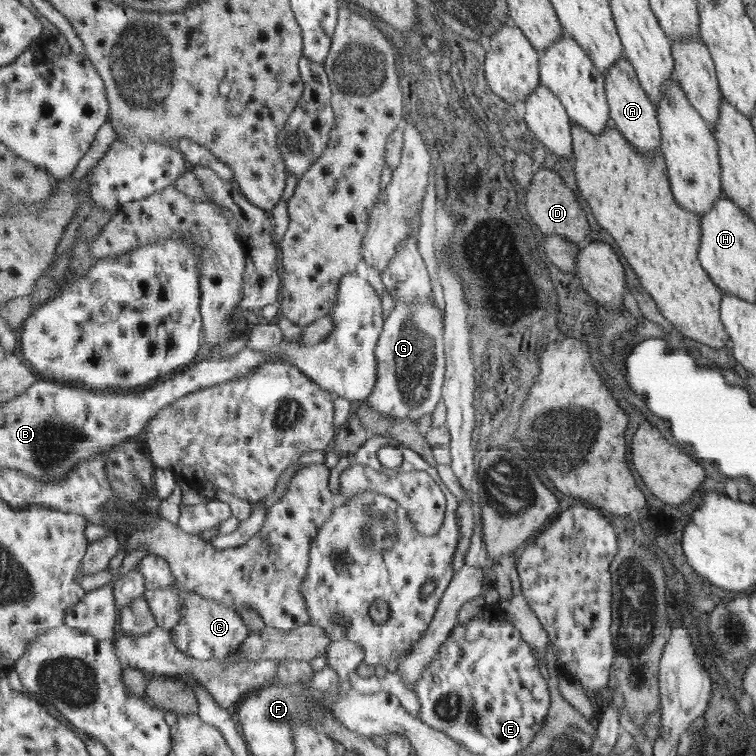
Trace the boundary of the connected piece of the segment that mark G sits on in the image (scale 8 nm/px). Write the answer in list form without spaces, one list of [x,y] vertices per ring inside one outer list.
[[[428,298],[413,306],[399,300],[394,303],[377,345],[378,382],[364,403],[375,413],[397,422],[405,418],[417,422],[425,414],[431,414],[442,397],[445,380],[443,316]]]

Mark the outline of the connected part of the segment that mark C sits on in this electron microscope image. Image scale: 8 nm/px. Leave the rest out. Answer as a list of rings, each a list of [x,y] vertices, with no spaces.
[[[183,591],[183,620],[179,621],[179,626],[173,627],[172,640],[178,645],[179,650],[188,657],[199,660],[222,660],[223,656],[237,651],[247,637],[253,634],[243,618],[239,616],[237,610],[229,607],[225,603],[207,599],[197,593]]]

